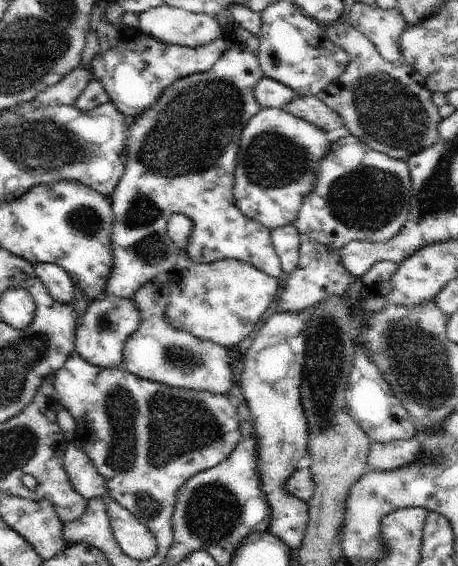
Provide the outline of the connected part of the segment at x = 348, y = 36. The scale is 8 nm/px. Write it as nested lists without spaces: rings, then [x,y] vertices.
[[[336,22],[334,25],[329,24],[325,31],[326,36],[334,44],[347,52],[348,64],[346,70],[328,87],[320,91],[317,97],[325,105],[328,105],[328,108],[341,116],[349,134],[357,136],[374,150],[406,162],[412,155],[422,152],[427,146],[434,144],[438,138],[438,125],[442,118],[438,115],[438,107],[432,103],[432,93],[425,87],[426,80],[414,70],[413,66],[405,62],[384,60],[372,41],[350,23]]]

